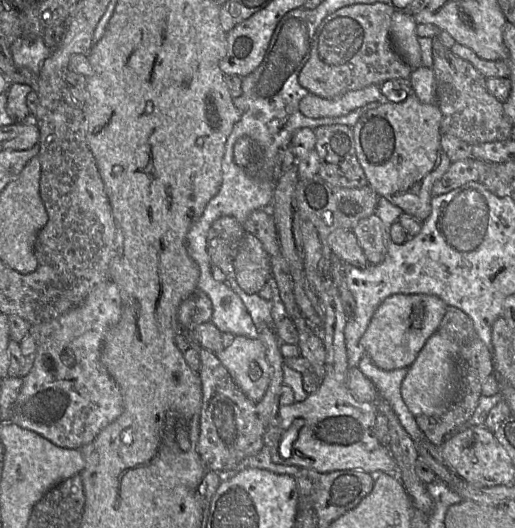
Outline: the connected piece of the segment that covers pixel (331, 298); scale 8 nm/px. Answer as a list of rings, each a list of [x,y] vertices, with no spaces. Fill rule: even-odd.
[[[332,277],[323,278],[318,283],[315,284],[314,292],[315,292],[316,296],[318,297],[318,299],[320,300],[320,303],[321,303],[323,310],[324,310],[324,313],[325,313],[325,322],[323,322],[321,327],[314,328],[318,332],[318,335],[324,345],[324,349],[326,352],[325,373],[324,373],[324,376],[319,381],[319,386],[318,386],[317,390],[315,392],[309,394],[306,399],[304,399],[301,402],[294,402],[290,405],[281,406],[279,408],[280,423],[275,427],[267,426],[265,434],[264,434],[264,438],[263,438],[264,446],[269,454],[270,459],[276,464],[294,465],[299,468],[309,468],[309,469],[313,469],[313,470],[320,472],[320,473],[328,473],[328,472],[332,472],[332,471],[336,471],[336,470],[357,469],[357,470],[362,470],[367,473],[375,474],[375,475],[377,475],[380,472],[385,472],[388,474],[394,474],[395,476],[397,476],[397,464],[396,464],[396,461],[395,461],[389,447],[382,445],[374,435],[374,426],[376,424],[376,412],[377,412],[374,404],[369,403],[369,402],[361,402],[361,401],[357,400],[346,386],[346,375],[347,375],[347,370],[349,368],[349,365],[348,365],[347,351],[346,351],[346,346],[345,346],[344,328],[347,323],[347,316],[345,314],[343,304],[340,299],[340,294],[339,294],[338,288],[337,288],[336,284],[334,283]],[[295,419],[303,419],[304,425],[299,429],[297,437],[295,439],[292,439],[293,437],[288,433],[288,430],[292,426]]]

